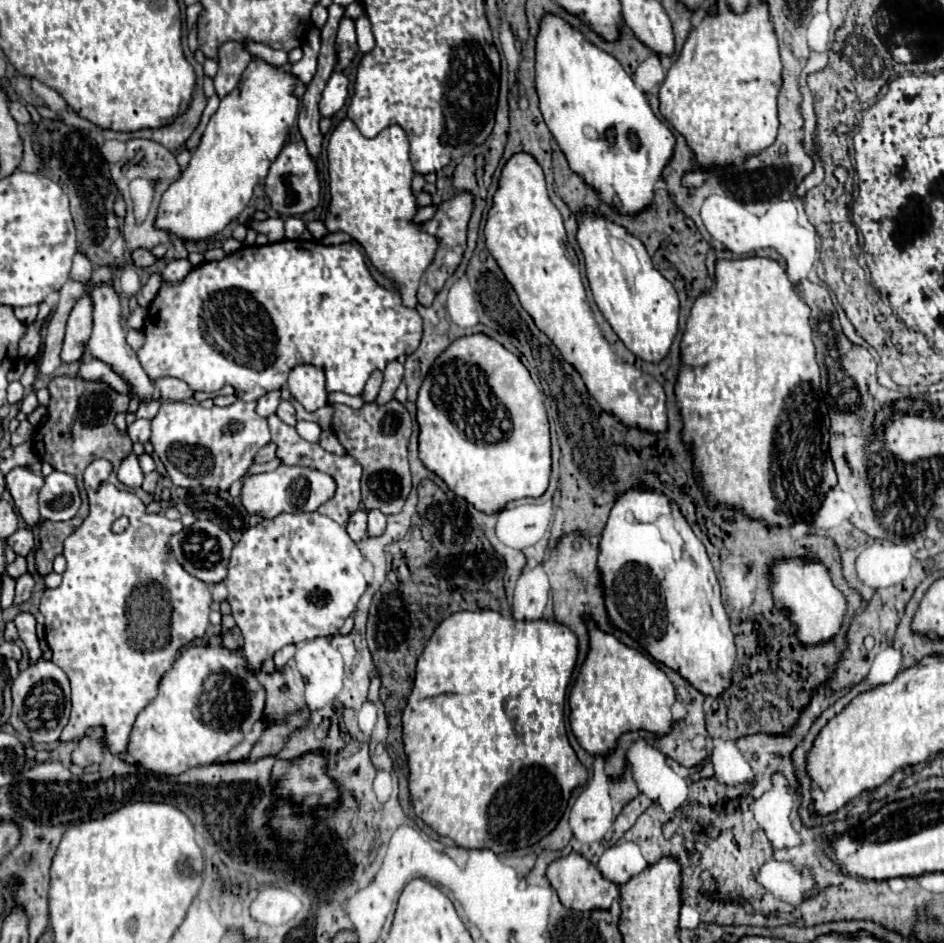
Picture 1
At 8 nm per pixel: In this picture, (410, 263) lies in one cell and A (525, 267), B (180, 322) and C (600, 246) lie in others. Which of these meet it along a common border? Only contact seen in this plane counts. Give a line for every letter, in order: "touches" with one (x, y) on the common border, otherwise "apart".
A: apart
B: touches (403, 303)
C: apart

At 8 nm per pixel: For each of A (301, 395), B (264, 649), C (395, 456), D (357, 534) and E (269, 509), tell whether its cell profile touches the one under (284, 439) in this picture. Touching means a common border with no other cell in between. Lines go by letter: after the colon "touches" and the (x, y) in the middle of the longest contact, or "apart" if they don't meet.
A: apart
B: touches (330, 518)
C: touches (361, 473)
D: touches (350, 517)
E: touches (321, 472)

